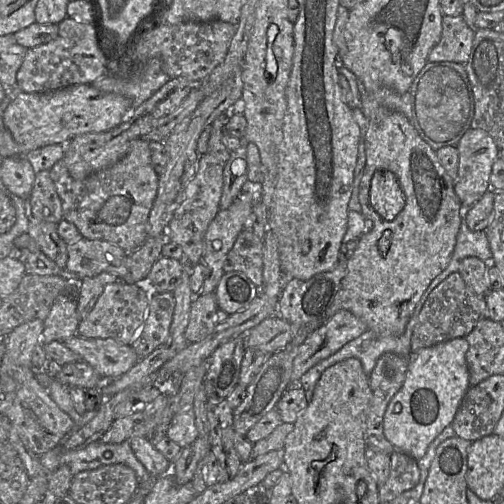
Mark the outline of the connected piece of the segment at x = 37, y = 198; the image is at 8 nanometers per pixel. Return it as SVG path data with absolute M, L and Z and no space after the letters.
M43 170L36 174L29 201L32 217L56 224L64 219L61 199L50 177L49 170Z

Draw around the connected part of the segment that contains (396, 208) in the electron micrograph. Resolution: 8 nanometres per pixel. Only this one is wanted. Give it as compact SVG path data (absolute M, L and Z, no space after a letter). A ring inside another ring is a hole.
M388 170L374 172L370 185L370 202L377 214L393 220L404 208L406 199L396 175Z

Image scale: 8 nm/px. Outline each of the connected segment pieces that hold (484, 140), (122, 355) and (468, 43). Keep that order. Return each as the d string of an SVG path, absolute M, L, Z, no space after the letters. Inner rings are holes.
M470 127L457 143L458 176L454 191L464 208L469 208L489 189L492 166L500 156L494 139L484 130Z
M75 334L61 341L91 365L104 379L114 379L129 371L139 358L131 345L111 338L86 338Z
M462 15L442 16L440 41L428 54L428 61L453 61L465 64L469 58L475 30L471 29Z

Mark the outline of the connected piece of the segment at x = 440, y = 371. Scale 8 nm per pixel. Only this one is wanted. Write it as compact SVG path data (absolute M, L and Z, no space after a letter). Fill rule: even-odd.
M459 337L423 348L409 355L409 365L405 381L401 389L389 402L383 421L384 435L396 450L418 461L426 454L433 440L447 426L452 425L455 414L468 389L471 387L466 361L468 349L469 344L466 337ZM398 405L401 405L401 410L396 412L395 408Z

